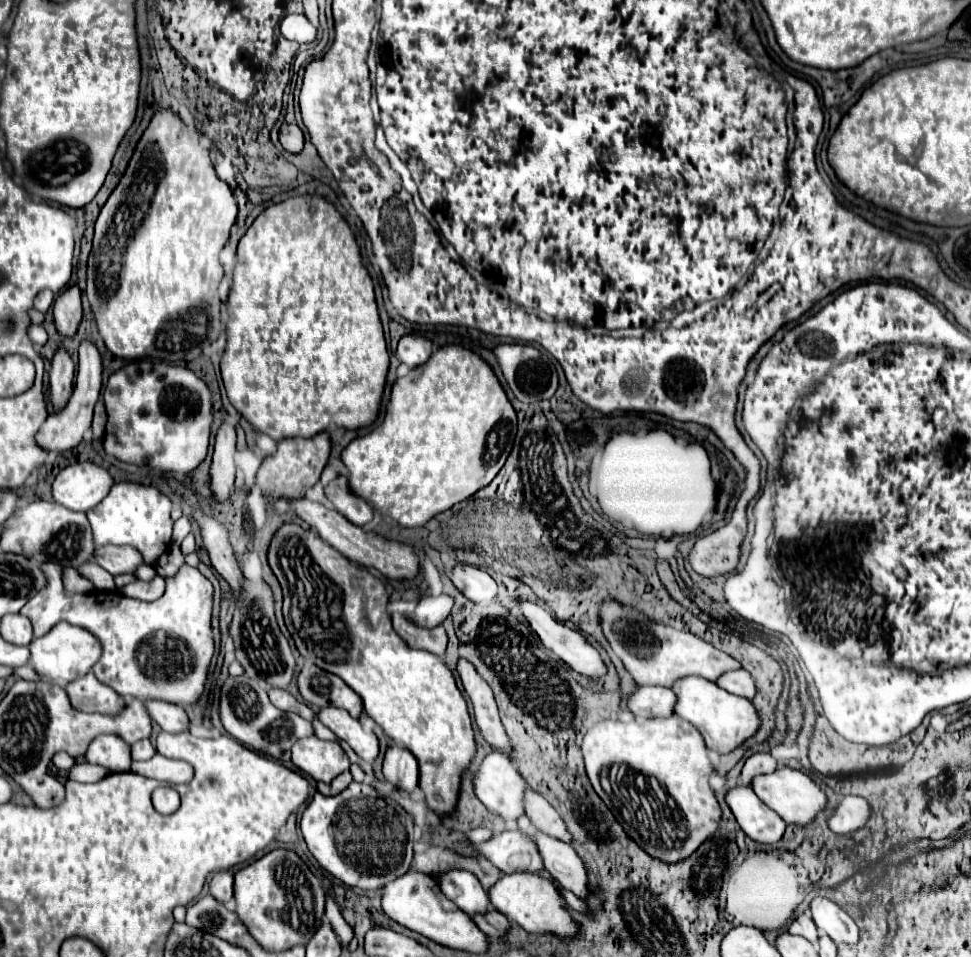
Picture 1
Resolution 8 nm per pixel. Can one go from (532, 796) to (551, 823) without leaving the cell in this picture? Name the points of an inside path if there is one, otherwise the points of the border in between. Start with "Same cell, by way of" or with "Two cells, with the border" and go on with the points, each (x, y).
Same cell, by way of (543, 810)

